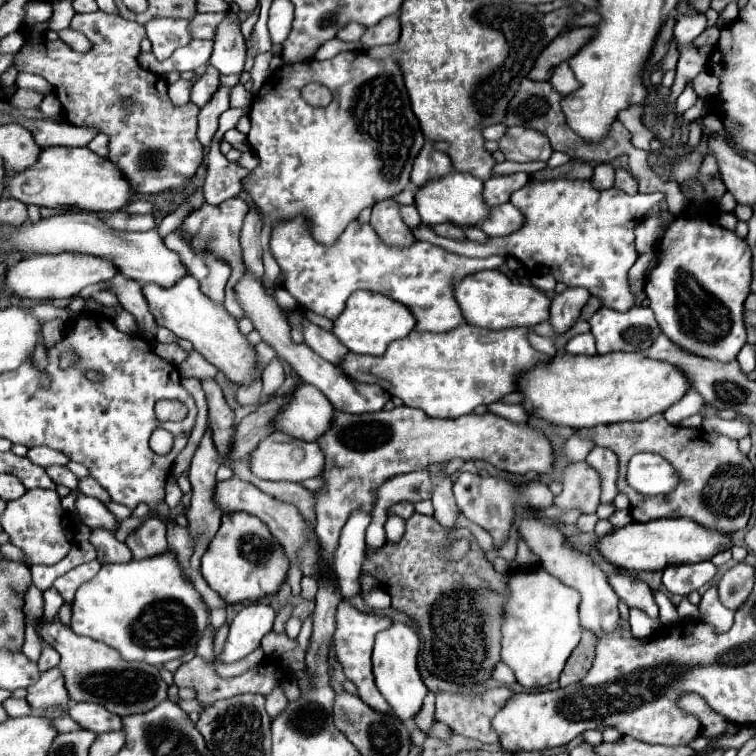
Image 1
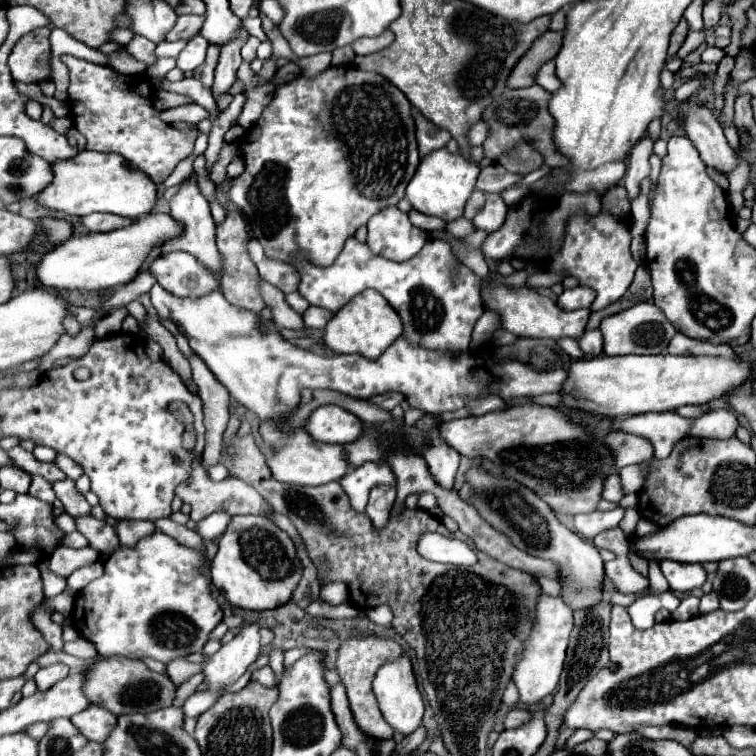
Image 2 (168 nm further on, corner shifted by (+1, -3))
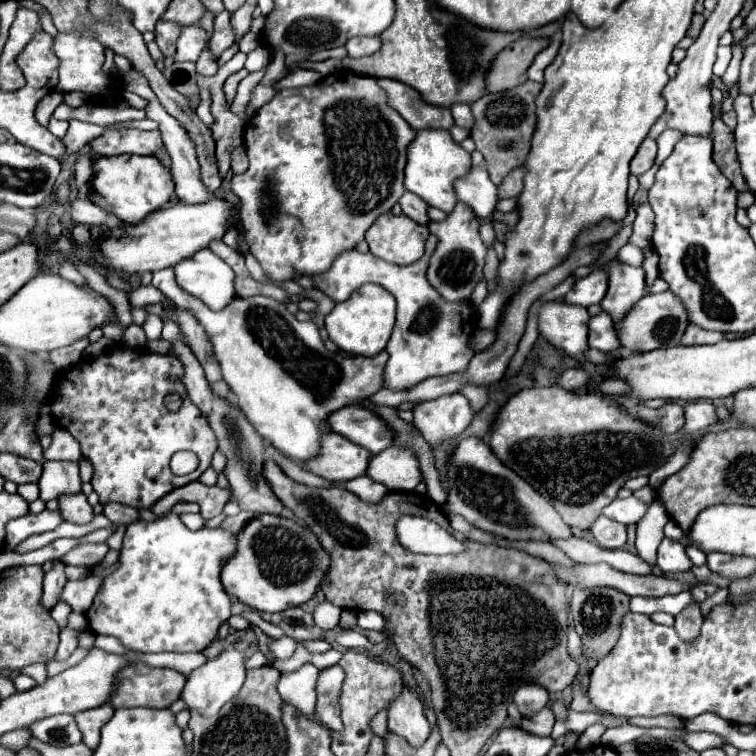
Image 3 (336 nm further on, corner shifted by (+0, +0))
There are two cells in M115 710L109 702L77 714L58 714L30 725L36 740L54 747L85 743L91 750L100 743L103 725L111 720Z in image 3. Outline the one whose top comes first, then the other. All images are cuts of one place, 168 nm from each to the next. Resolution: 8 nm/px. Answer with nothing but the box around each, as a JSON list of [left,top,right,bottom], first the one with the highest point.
[[74,702,115,750],[30,714,82,747]]

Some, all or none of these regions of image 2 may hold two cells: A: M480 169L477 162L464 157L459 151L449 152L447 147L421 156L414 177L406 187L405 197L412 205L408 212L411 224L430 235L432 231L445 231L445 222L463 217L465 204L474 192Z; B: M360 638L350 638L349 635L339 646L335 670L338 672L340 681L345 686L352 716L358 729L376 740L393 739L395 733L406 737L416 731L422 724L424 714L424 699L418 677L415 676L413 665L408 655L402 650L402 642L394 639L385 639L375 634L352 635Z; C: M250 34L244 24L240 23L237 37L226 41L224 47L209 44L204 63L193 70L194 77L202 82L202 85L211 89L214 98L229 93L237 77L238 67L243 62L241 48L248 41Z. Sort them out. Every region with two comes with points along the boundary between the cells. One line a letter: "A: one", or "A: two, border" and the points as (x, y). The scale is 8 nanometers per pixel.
A: two, border (412, 208), (428, 215), (441, 217), (445, 221)
B: two, border (404, 654), (385, 662), (372, 680), (372, 690), (379, 712), (395, 732)
C: two, border (221, 47), (217, 64), (214, 68), (211, 88)

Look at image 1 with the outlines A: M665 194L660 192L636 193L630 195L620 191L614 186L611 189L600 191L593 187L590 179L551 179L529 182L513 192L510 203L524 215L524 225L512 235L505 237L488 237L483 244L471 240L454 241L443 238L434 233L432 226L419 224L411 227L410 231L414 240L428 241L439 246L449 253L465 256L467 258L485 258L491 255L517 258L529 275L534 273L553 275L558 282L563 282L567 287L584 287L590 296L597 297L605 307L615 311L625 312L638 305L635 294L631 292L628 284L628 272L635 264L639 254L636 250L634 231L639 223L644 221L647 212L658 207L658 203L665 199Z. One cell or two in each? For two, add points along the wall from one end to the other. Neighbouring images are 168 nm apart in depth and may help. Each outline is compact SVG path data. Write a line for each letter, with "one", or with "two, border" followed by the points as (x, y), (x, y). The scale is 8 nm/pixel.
A: one

